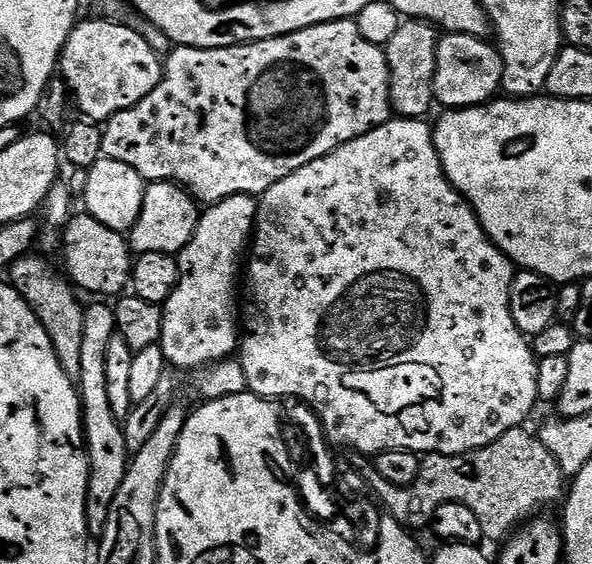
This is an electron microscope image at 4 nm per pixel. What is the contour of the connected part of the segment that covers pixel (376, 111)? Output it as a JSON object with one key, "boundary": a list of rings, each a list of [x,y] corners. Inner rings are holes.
{"boundary":[[[338,20],[337,22],[325,22],[317,26],[309,26],[305,30],[297,30],[293,34],[285,34],[277,38],[269,38],[268,40],[258,40],[252,44],[238,44],[232,48],[181,48],[176,47],[174,51],[166,57],[163,66],[163,81],[157,86],[157,90],[153,90],[153,94],[145,94],[145,98],[141,98],[141,102],[137,102],[137,106],[129,106],[129,110],[121,110],[117,114],[113,114],[110,120],[102,125],[103,129],[103,154],[106,159],[116,160],[117,162],[125,162],[125,166],[133,166],[133,170],[137,170],[137,174],[143,176],[144,181],[170,181],[173,184],[180,185],[191,194],[196,201],[202,202],[204,205],[210,206],[221,202],[230,196],[253,196],[260,197],[265,190],[269,190],[269,186],[273,186],[277,182],[281,182],[281,178],[289,178],[289,174],[293,174],[293,170],[301,170],[301,166],[309,166],[309,162],[317,162],[317,158],[325,158],[325,154],[329,154],[333,150],[337,150],[341,146],[345,146],[345,142],[353,142],[353,138],[361,138],[361,134],[369,134],[369,130],[373,130],[377,126],[387,123],[392,119],[391,110],[391,75],[389,74],[389,62],[387,61],[387,53],[382,47],[373,42],[369,42],[369,38],[365,38],[365,34],[361,34],[358,23],[355,20]]]}

